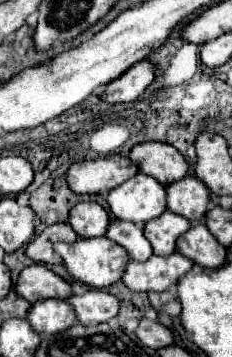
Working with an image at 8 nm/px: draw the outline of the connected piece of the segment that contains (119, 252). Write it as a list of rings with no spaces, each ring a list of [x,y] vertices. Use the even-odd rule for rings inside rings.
[[[100,236],[100,238],[78,238],[76,242],[58,242],[56,246],[56,252],[62,256],[64,260],[64,268],[68,270],[68,274],[82,282],[82,284],[88,284],[92,288],[104,288],[104,286],[110,286],[114,282],[120,280],[126,264],[128,264],[128,254],[124,252],[122,246],[118,246],[116,242]]]

